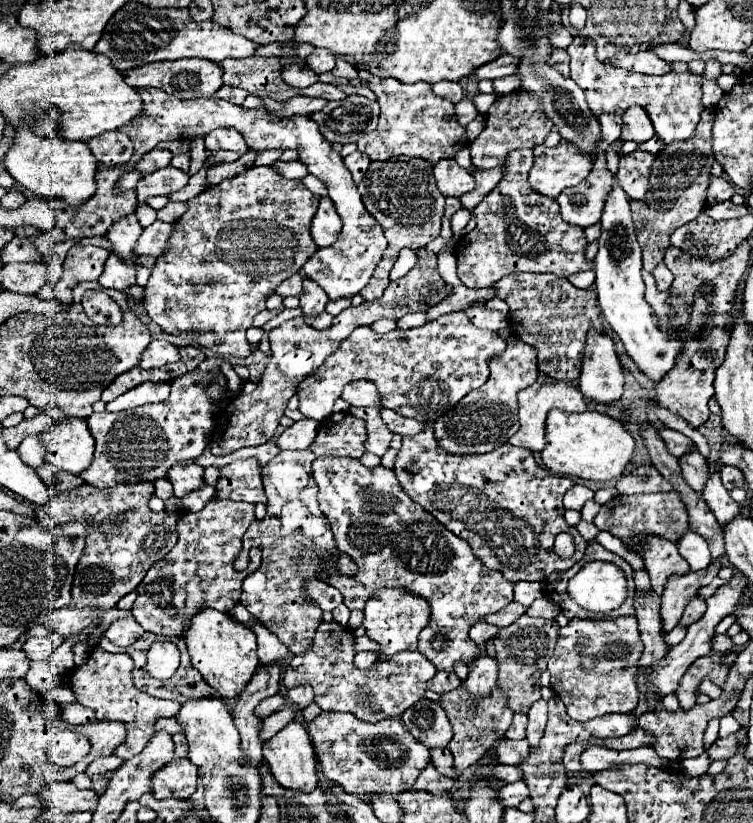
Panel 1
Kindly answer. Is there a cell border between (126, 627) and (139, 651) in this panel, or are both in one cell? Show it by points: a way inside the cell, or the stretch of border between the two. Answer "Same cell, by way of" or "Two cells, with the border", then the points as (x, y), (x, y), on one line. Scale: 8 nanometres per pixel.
Two cells, with the border (103, 635), (107, 640), (113, 642), (115, 646), (128, 648), (133, 646), (135, 642), (138, 642), (138, 639), (146, 631)

